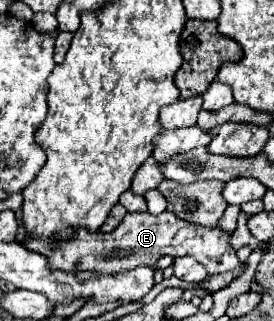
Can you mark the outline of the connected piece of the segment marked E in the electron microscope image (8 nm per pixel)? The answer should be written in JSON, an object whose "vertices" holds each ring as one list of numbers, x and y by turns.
{"vertices":[[172,212,150,214,126,214,116,230,104,232,88,232,88,228,76,230,72,240,64,240,60,244,52,244,52,240,32,240,24,238,24,246,32,252,40,252,48,256,48,266,60,268,64,272,78,272,78,270,96,270,96,272,124,272,128,268,136,268,138,264,154,266,160,256,192,256,196,258,210,274,222,274,240,266,236,252,228,244,230,234,224,234,220,228,204,228,190,222,176,218]]}

